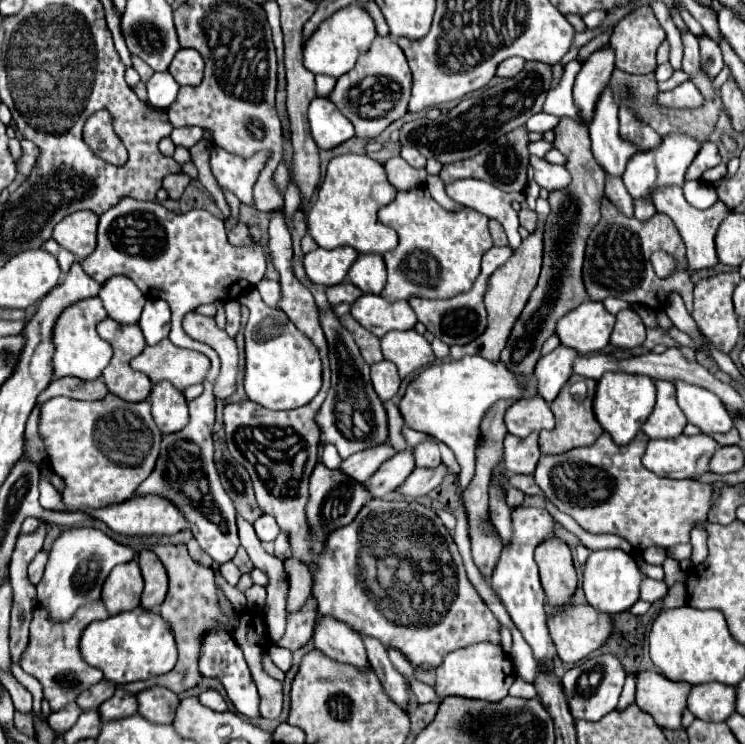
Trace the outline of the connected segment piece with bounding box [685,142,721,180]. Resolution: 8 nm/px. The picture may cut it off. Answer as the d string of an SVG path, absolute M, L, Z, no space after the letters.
M703 142L703 148L695 156L693 164L689 166L689 170L685 174L685 180L699 180L705 170L717 166L719 162L721 162L721 156L719 156L717 146L713 142Z

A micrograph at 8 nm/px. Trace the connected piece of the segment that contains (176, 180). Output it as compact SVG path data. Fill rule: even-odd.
M171 174L163 180L163 188L167 190L171 200L179 200L189 182L191 182L191 178L187 174Z

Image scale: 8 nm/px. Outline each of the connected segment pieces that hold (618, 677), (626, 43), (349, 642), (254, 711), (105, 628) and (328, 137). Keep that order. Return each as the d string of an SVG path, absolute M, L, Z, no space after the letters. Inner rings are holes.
M601 654L595 658L583 660L581 664L577 664L575 668L567 670L561 676L561 686L563 686L563 692L565 692L573 718L591 720L591 722L599 722L605 714L609 714L611 710L617 708L623 684L625 684L625 672L619 664L619 660L615 660L615 656L611 656L611 654Z
M639 4L633 12L629 12L623 20L619 20L619 24L613 30L613 36L609 40L609 44L615 48L615 68L623 70L627 74L649 74L655 72L657 62L655 62L655 54L657 48L661 46L661 42L665 40L665 32L659 26L653 10L647 4Z
M323 620L317 626L317 634L313 636L317 650L321 650L335 662L355 666L357 670L371 668L359 634L345 630L345 624L335 624L333 620Z
M215 630L215 632L207 634L201 640L199 670L201 670L203 676L215 678L215 680L219 680L223 684L229 700L233 702L233 706L243 716L247 716L247 718L259 718L259 696L257 696L255 682L251 678L251 672L247 668L247 662L243 660L243 652L239 652L239 646L223 630Z
M143 608L91 622L81 636L81 654L87 664L99 668L113 684L131 684L151 676L167 674L177 662L173 632L159 614Z
M313 98L309 104L309 126L315 144L323 150L333 150L355 136L351 122L327 98Z

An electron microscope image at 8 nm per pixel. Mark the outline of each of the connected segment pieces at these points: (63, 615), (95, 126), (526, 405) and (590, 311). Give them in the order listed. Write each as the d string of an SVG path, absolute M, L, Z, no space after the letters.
M67 528L51 546L45 574L37 584L37 600L43 608L49 610L55 622L69 620L79 606L99 600L103 580L117 564L131 562L135 554L137 552L131 546L115 542L97 528Z
M99 110L89 116L83 130L83 138L89 148L105 162L111 162L115 166L123 166L127 162L127 150L120 138L114 134L111 116L107 110Z
M531 396L531 398L517 400L505 412L505 426L507 432L525 438L531 432L551 430L555 426L555 416L549 404L541 396Z
M583 302L557 322L559 342L575 348L579 354L599 352L609 344L615 316L605 310L601 302Z

